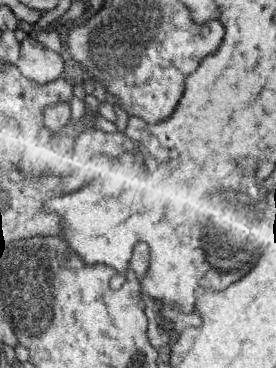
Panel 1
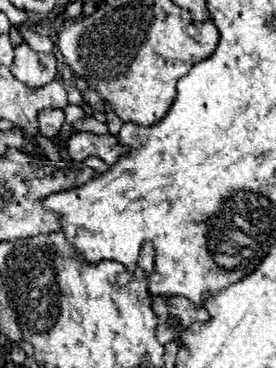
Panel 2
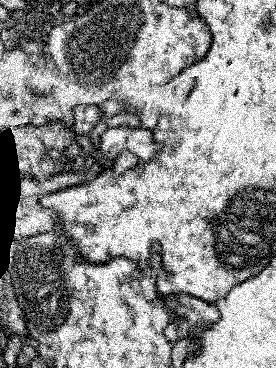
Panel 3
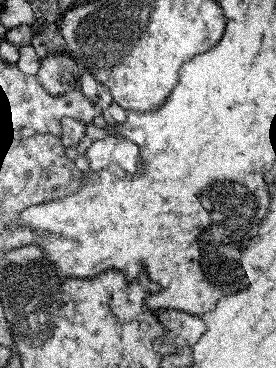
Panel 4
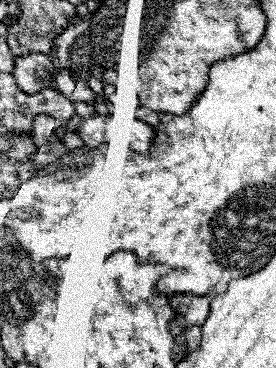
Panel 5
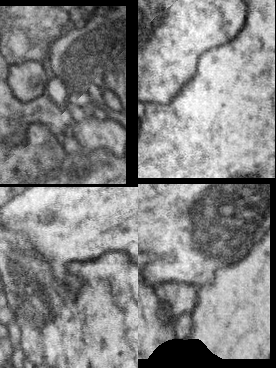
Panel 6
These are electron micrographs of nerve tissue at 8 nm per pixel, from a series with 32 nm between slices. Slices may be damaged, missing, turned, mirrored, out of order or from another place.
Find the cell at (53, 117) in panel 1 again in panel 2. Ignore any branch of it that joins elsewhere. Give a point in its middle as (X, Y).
(51, 121)

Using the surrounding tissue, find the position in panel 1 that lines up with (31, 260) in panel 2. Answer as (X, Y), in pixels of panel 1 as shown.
(25, 265)

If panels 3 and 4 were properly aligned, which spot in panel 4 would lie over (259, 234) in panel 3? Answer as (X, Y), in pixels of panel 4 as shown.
(228, 227)

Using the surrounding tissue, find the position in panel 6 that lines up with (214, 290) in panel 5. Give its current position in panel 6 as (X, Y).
(200, 278)

